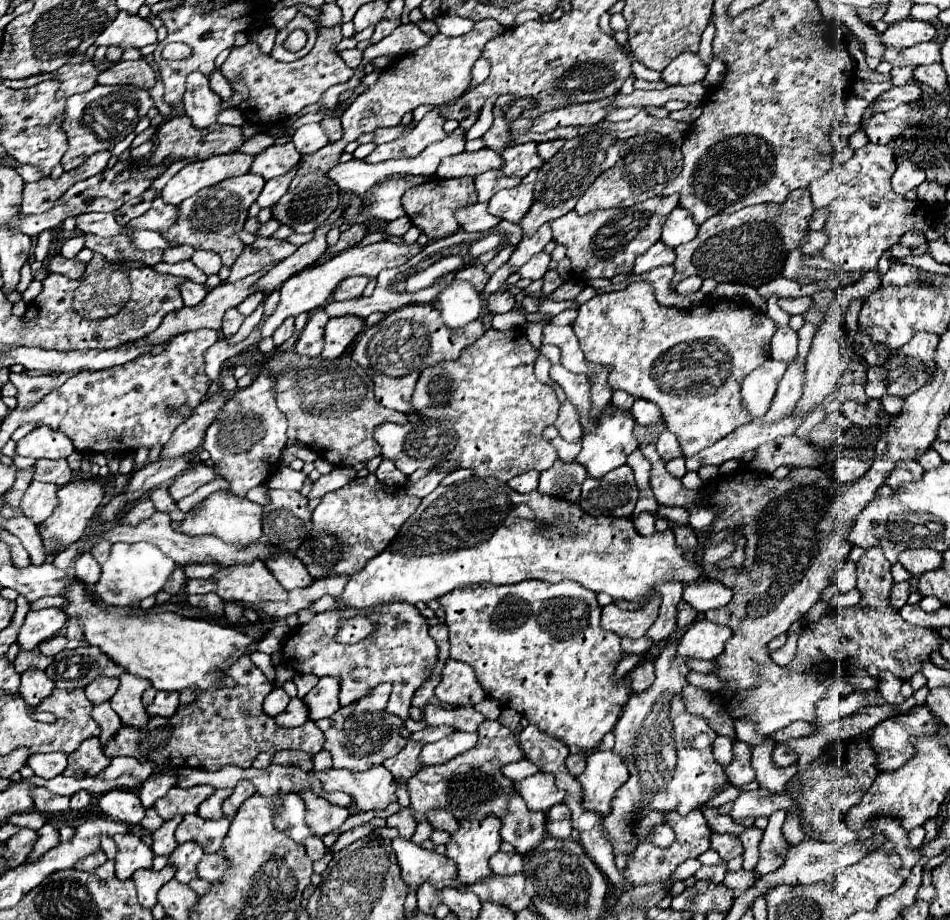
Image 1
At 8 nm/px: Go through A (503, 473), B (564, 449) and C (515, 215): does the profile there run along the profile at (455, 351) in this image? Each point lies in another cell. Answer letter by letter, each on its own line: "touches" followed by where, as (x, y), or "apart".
A: touches (437, 363)
B: apart
C: apart

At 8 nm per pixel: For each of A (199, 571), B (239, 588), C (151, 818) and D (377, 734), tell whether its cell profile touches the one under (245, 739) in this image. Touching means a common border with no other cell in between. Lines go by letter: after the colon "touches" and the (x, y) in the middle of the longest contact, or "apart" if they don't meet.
A: apart
B: apart
C: apart
D: touches (322, 733)

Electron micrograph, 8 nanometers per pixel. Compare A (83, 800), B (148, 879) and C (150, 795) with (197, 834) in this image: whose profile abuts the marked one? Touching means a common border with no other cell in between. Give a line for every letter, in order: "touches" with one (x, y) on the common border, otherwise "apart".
A: apart
B: apart
C: apart

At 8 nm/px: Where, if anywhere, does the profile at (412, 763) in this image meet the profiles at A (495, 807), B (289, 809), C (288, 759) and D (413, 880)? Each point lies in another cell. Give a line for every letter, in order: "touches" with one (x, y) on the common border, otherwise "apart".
A: touches (413, 774)
B: apart
C: apart
D: apart

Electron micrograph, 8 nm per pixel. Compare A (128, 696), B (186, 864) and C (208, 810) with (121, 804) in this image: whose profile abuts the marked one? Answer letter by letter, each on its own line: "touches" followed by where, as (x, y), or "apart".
A: apart
B: apart
C: apart

